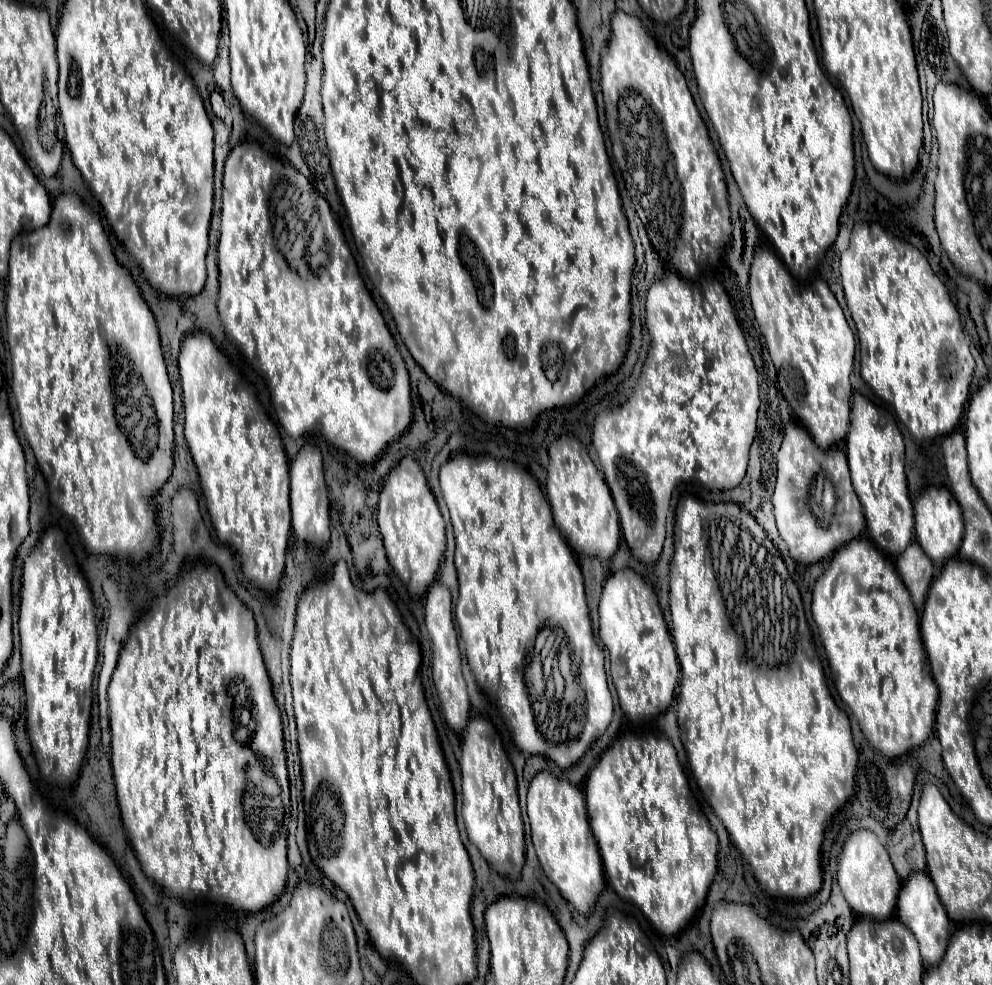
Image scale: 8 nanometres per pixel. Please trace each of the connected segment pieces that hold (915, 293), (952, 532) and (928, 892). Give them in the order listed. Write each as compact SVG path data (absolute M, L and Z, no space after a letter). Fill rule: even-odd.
M863 222L853 228L851 246L841 254L841 282L851 318L859 336L861 350L861 376L875 390L875 394L887 400L897 418L907 426L915 444L933 440L941 434L949 434L963 414L969 380L965 364L957 372L957 380L943 376L945 348L961 348L963 332L959 314L951 302L945 284L935 276L927 258L907 242L897 240L875 222Z
M943 486L927 488L921 492L919 498L913 502L915 508L915 538L925 548L925 554L933 560L933 564L943 564L945 560L953 558L959 552L961 536L963 536L963 520L961 520L961 508L957 500L951 496L951 492Z
M925 872L909 876L909 880L903 884L899 902L897 902L897 916L917 938L917 942L921 946L923 964L927 968L931 968L933 964L939 964L941 956L945 956L945 948L949 942L949 918L947 918L947 912L935 892L933 882L929 880L929 876Z

